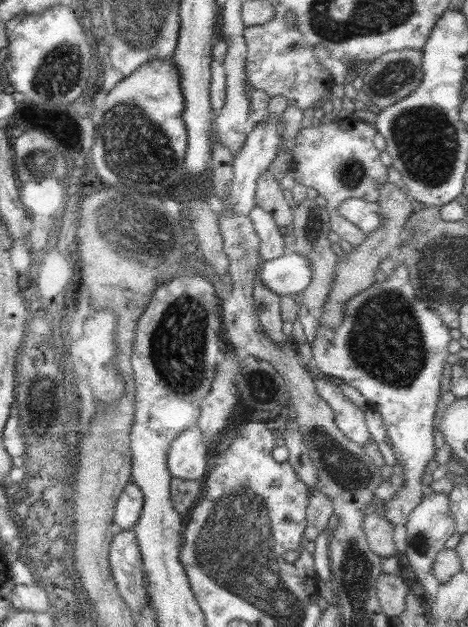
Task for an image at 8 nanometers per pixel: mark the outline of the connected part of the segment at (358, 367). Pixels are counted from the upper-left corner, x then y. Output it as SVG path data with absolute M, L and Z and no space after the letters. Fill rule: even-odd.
M396 263L395 271L386 280L376 282L374 286L366 288L364 292L360 292L358 296L346 302L344 318L338 328L330 328L326 324L318 323L312 326L309 333L312 364L323 374L328 374L333 381L354 386L366 398L367 408L380 412L396 460L400 466L404 466L404 470L398 468L404 480L402 480L402 488L394 494L392 499L379 502L378 512L394 528L404 526L408 522L410 512L422 502L422 496L425 496L422 491L422 476L426 472L426 466L436 456L434 418L436 418L440 390L442 390L440 380L444 376L444 367L448 364L447 349L452 340L450 329L432 308L428 308L428 305L416 296L416 290L409 280L408 270L402 264Z

